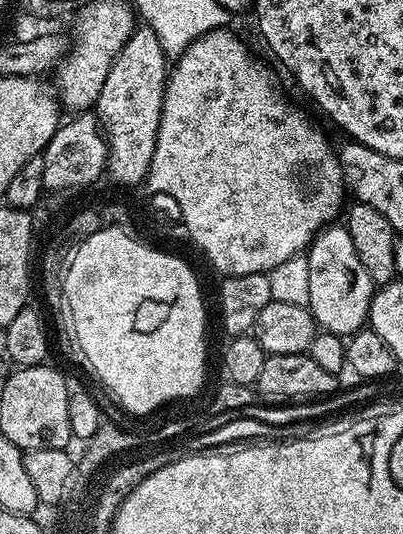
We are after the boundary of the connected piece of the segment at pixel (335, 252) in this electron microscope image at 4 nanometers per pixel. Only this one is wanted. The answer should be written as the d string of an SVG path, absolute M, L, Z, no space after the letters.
M329 225L325 227L312 240L312 246L308 248L306 254L310 269L310 297L307 308L314 317L317 328L341 337L350 336L355 331L365 330L374 294L374 284L370 273L366 273L366 265L362 265L362 261L358 261L358 253L354 249L354 241L350 237L347 226Z

